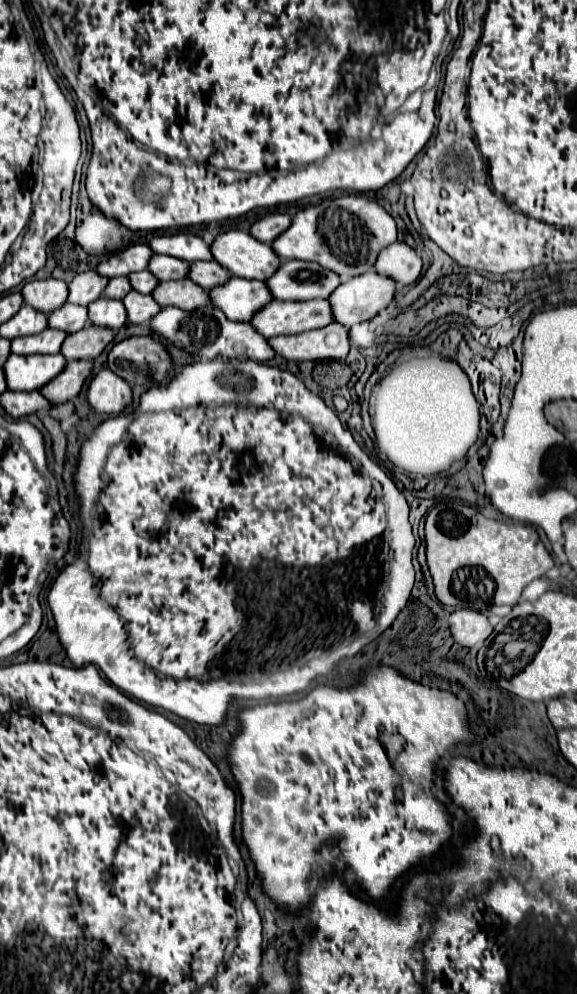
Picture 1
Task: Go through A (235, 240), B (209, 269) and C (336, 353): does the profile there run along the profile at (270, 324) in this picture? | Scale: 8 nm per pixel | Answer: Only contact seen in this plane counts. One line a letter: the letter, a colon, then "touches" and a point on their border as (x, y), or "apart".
A: apart
B: apart
C: touches (301, 332)

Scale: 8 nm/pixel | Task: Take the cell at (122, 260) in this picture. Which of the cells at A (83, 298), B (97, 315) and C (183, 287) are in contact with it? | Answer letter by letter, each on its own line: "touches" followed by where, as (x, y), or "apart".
A: touches (99, 274)
B: apart
C: apart

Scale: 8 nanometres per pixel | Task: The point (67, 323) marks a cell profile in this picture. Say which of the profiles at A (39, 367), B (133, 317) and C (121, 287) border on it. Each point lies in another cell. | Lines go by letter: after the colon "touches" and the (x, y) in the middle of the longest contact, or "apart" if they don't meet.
A: apart
B: apart
C: apart

